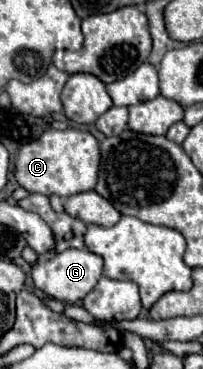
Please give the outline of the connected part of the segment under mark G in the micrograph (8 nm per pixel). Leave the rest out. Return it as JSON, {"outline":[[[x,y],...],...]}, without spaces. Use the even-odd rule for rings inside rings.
{"outline":[[[66,249],[62,253],[56,253],[52,259],[44,263],[36,263],[32,269],[34,285],[48,297],[64,301],[64,303],[76,303],[82,301],[88,291],[98,283],[102,277],[102,257],[96,253],[90,253],[88,249]]]}

